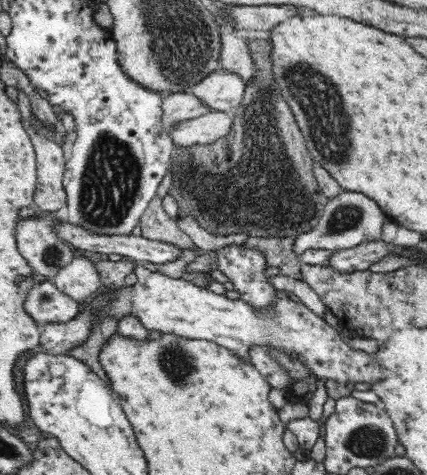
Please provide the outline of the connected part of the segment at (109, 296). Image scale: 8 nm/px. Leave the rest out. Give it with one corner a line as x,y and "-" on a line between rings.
145,264
139,265
138,275
135,284
124,284
119,286
117,290
102,292
99,297
101,299
99,306
92,306
90,304
92,299
89,298
81,303
79,312
71,320
67,320
67,322
45,322
44,326
41,327
40,346
45,349
45,352
52,355
67,355
70,350
73,350
73,347
82,345
91,336
91,332
95,328
94,322
97,319
111,317
111,319
117,319
117,322
119,322
124,316
131,315
141,321
148,332
157,331
161,334
175,334
191,340
211,341
236,352
238,356
247,354
249,346
263,347
267,344
273,348
292,352
313,371
313,374
316,374
317,378
324,378
325,380
376,384
377,380
381,378
381,374
383,374
381,363
377,363
373,357
365,355
366,352
353,350
353,348
347,346
335,328
331,328
325,319
315,315
303,303
281,298
272,309
261,311
261,309
253,309
248,302
241,299
232,300
226,298
223,294
214,293
189,281
171,278
158,271
152,272

